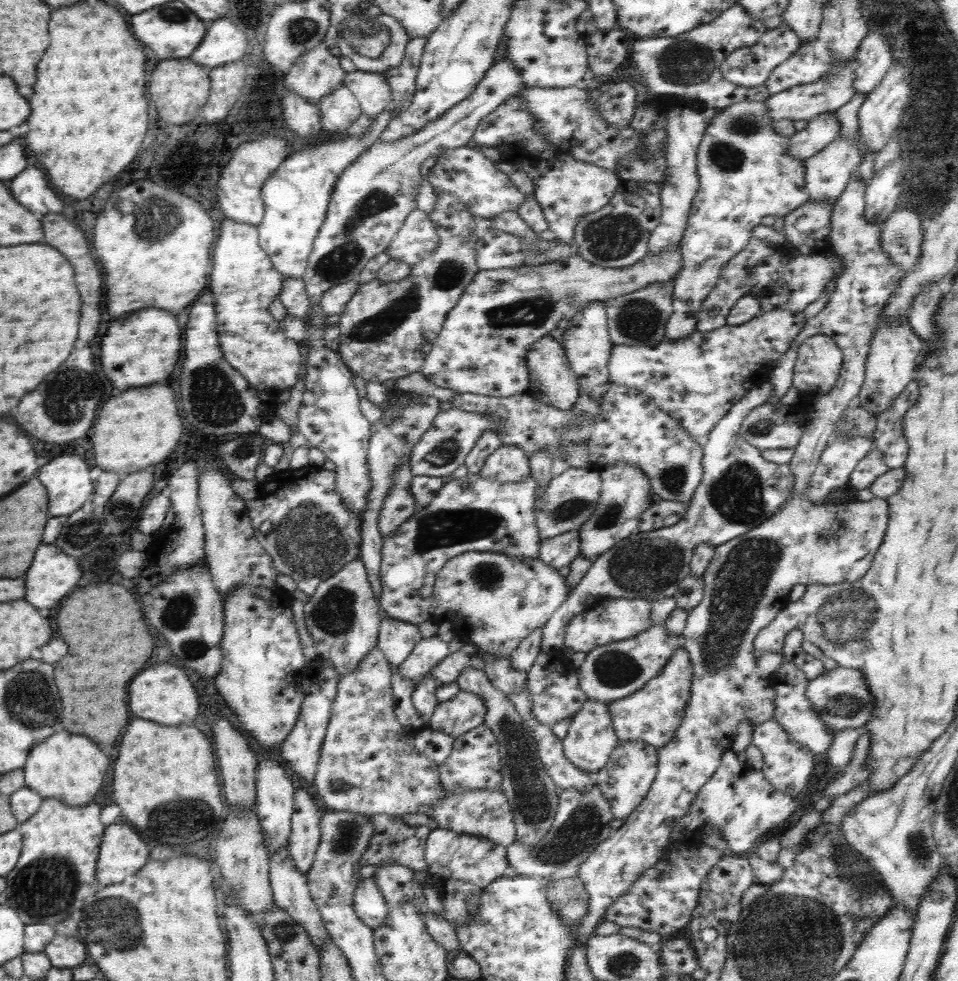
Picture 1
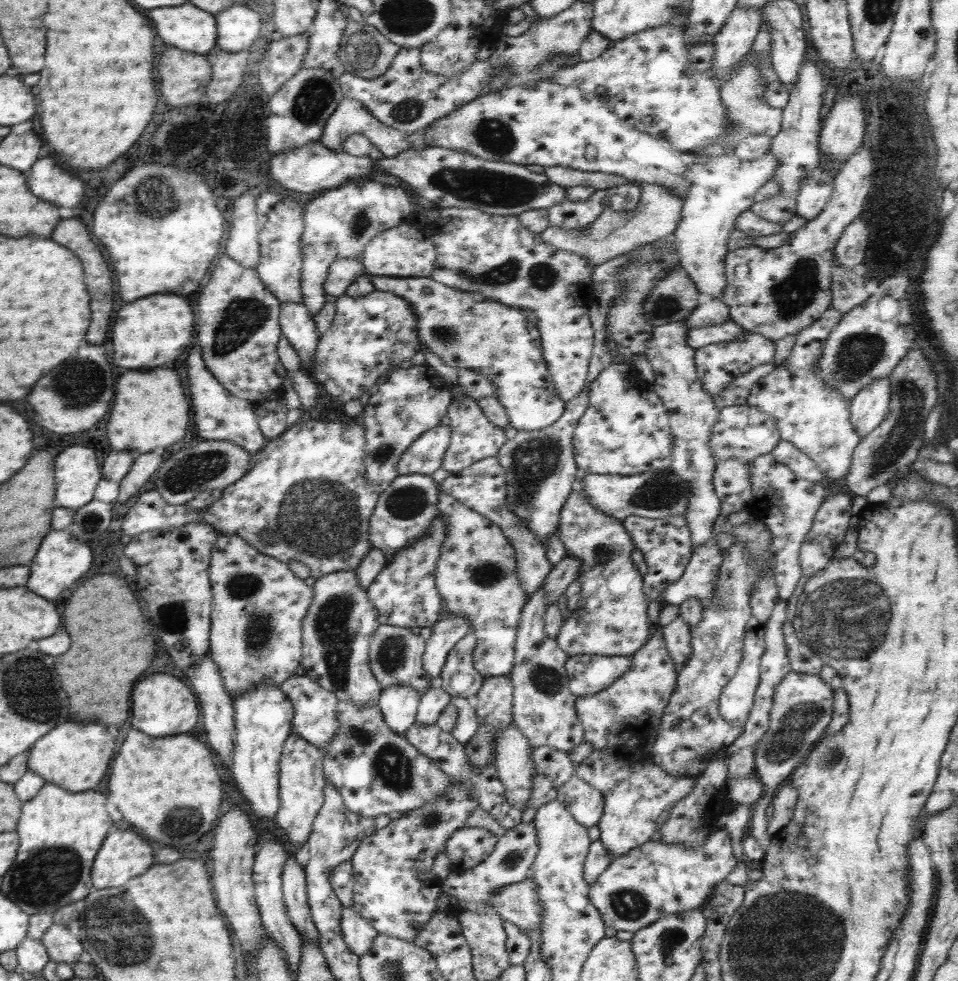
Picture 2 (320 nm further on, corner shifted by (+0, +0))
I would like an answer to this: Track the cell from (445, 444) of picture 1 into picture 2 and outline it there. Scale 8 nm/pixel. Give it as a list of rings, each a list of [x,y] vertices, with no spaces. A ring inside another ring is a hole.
[[[437,425],[424,432],[418,440],[414,440],[398,462],[397,471],[400,475],[426,474],[431,475],[443,464],[444,456],[452,440],[449,426]]]

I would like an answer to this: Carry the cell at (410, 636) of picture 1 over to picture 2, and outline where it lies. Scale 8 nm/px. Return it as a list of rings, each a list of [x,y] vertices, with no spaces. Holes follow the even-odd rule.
[[[390,624],[380,625],[372,635],[369,646],[369,665],[382,689],[393,684],[402,684],[424,695],[431,687],[429,674],[423,667],[425,640],[411,629]]]

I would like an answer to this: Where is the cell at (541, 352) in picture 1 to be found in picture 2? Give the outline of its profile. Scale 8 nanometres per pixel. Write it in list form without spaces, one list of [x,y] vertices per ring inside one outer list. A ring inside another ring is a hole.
[[[372,276],[371,281],[376,290],[391,292],[411,304],[417,315],[417,335],[423,344],[422,348],[429,348],[448,366],[469,368],[485,374],[497,386],[496,400],[506,409],[509,424],[517,431],[536,431],[550,427],[564,414],[566,402],[558,396],[543,359],[539,328],[536,323],[528,321],[519,308],[479,299],[473,293],[440,284],[430,277]]]

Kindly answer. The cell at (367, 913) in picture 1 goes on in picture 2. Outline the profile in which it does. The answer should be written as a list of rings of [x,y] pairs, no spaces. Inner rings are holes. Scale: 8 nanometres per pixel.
[[[344,907],[342,910],[341,930],[344,936],[344,942],[358,957],[362,957],[364,952],[368,952],[368,950],[372,948],[372,943],[378,934],[377,931],[351,907]]]

